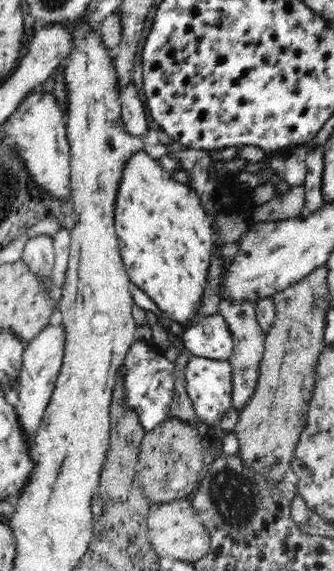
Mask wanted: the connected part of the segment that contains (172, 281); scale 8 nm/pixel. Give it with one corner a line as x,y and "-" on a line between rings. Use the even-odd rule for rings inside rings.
138,151
129,158
121,176
115,204
115,231
120,257
132,287
144,291
158,310
174,322
177,330
196,322
215,242
212,218
204,212
196,192
190,190
188,184
172,179
170,172
164,171
158,160
152,159
146,151

